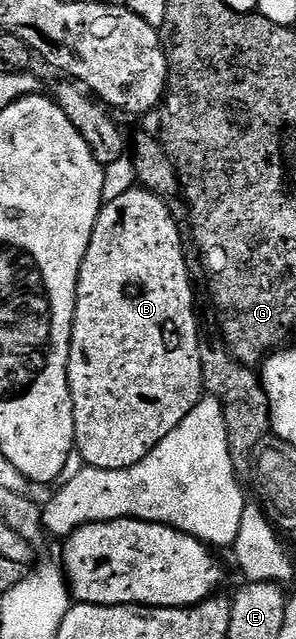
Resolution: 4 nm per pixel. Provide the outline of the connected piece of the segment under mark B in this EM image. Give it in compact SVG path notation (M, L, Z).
M135 186L126 194L121 194L120 198L103 203L92 230L92 238L88 242L88 250L84 254L84 262L80 266L78 301L70 339L70 361L66 367L74 407L74 442L77 455L82 455L83 465L100 470L124 470L136 466L152 449L160 446L160 442L164 442L164 438L168 438L168 434L172 434L172 430L176 430L176 426L180 426L180 422L184 422L184 418L188 418L191 410L202 401L202 359L198 349L200 327L194 317L194 292L190 287L192 281L186 269L186 256L182 253L182 232L162 199L141 186Z

